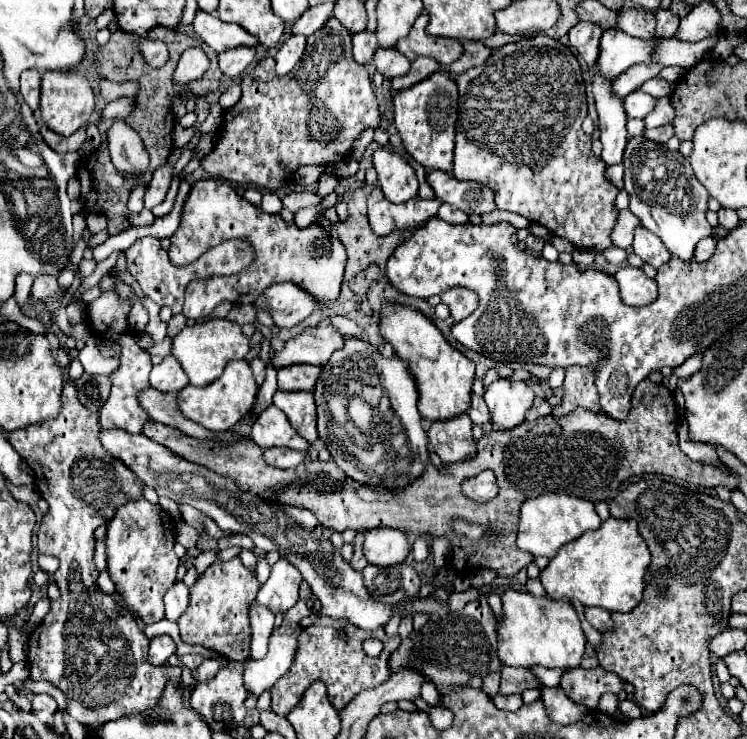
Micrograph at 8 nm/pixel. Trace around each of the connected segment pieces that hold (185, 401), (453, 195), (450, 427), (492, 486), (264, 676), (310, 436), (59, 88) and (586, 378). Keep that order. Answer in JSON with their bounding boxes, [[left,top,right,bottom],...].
[[178,360,258,432],[426,170,496,216],[428,414,476,464],[462,470,498,502],[244,622,302,694],[274,392,318,444],[40,70,94,136],[554,366,600,416]]

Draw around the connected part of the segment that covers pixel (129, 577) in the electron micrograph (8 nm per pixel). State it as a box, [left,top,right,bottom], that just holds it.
[108,498,180,624]

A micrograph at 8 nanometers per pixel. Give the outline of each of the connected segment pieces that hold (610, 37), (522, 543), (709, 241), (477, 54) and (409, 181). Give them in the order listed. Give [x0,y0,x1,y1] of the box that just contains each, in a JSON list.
[[598,30,654,78],[516,494,602,558],[694,238,716,262],[450,42,492,74],[372,148,418,204]]

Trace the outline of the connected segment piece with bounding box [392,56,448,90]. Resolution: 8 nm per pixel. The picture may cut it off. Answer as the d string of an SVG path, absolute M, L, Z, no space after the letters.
M420 56L416 62L412 62L412 68L410 68L410 72L408 72L406 76L400 76L400 78L392 80L392 88L394 88L394 90L410 88L410 86L414 86L414 84L426 80L428 76L432 76L432 74L438 72L438 70L448 72L448 68L444 68L442 64L436 64L436 60Z

